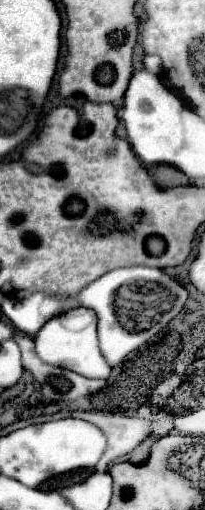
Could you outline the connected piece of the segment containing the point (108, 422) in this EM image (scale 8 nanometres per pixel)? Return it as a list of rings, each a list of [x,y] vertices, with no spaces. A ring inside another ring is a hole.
[[[62,411],[62,417],[80,417],[104,431],[108,437],[108,447],[96,465],[96,471],[106,471],[108,463],[130,453],[150,435],[150,423],[144,419],[124,417],[118,413],[104,413],[104,411]]]

